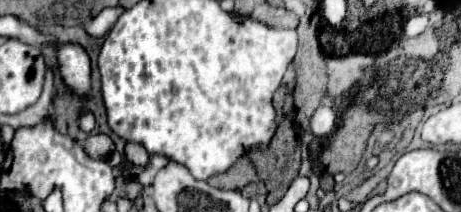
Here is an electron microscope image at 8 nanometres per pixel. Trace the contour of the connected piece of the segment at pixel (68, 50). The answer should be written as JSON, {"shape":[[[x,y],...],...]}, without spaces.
{"shape":[[[77,44],[59,46],[59,70],[61,70],[65,84],[73,92],[83,94],[83,96],[89,92],[91,64],[89,64],[87,52],[81,46],[77,46]]]}

